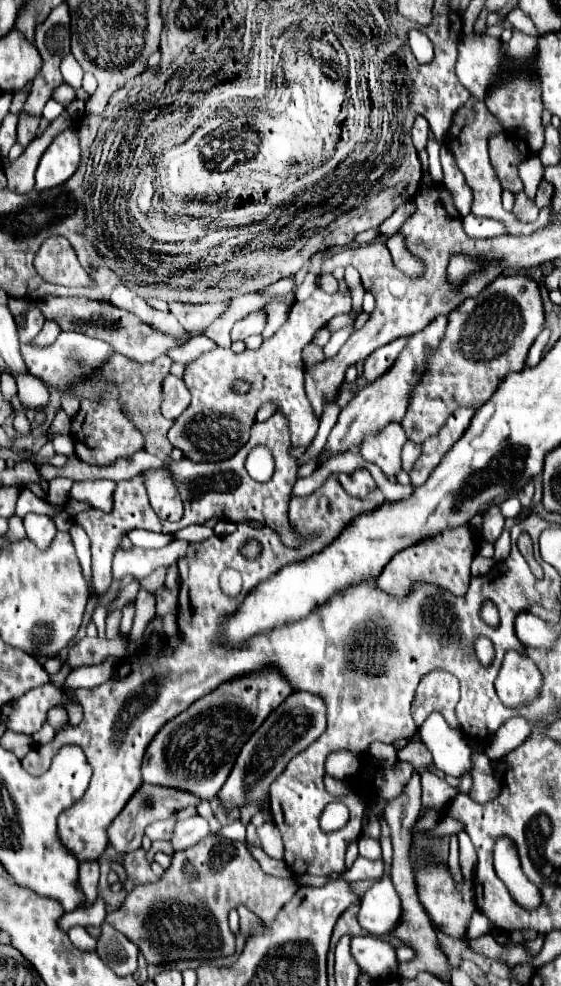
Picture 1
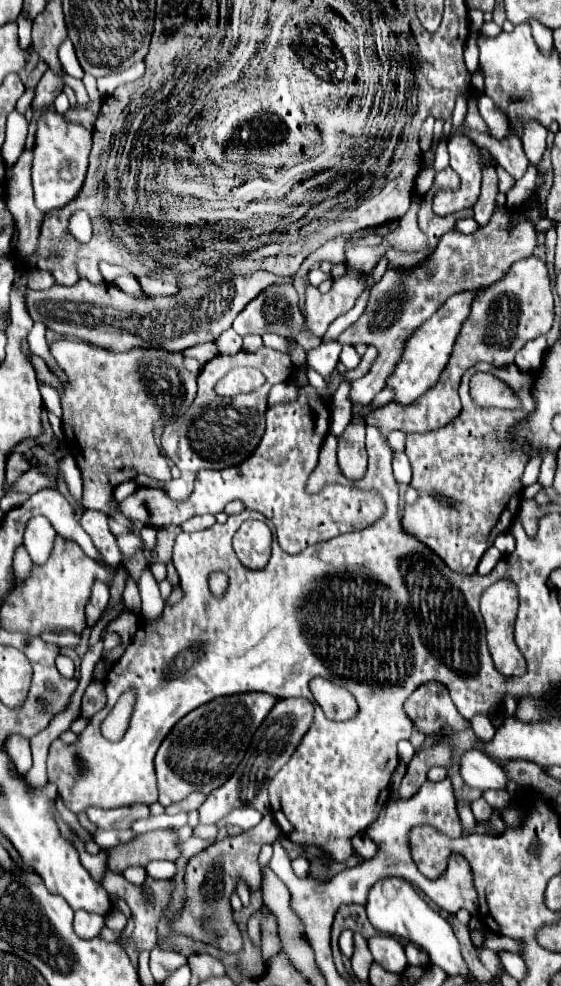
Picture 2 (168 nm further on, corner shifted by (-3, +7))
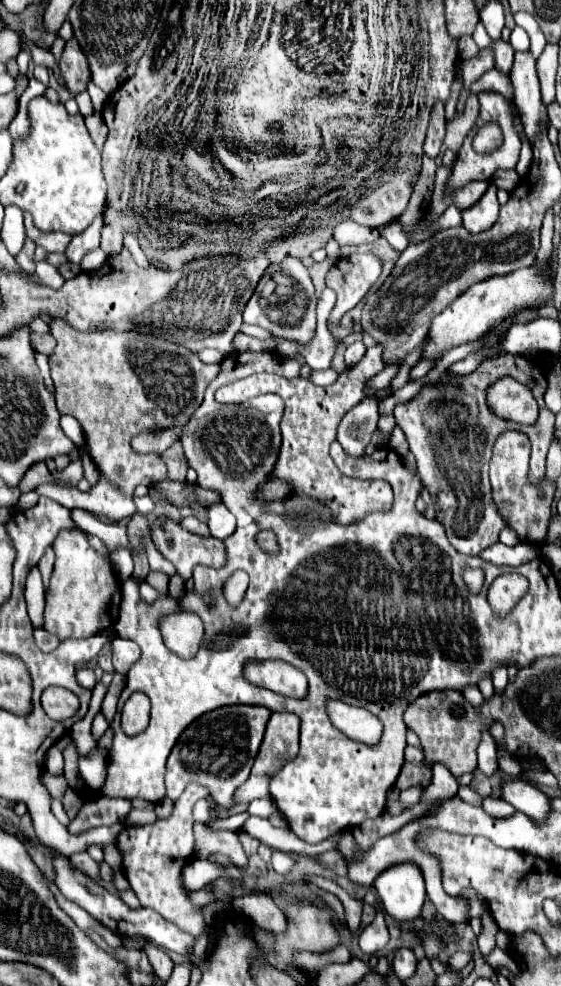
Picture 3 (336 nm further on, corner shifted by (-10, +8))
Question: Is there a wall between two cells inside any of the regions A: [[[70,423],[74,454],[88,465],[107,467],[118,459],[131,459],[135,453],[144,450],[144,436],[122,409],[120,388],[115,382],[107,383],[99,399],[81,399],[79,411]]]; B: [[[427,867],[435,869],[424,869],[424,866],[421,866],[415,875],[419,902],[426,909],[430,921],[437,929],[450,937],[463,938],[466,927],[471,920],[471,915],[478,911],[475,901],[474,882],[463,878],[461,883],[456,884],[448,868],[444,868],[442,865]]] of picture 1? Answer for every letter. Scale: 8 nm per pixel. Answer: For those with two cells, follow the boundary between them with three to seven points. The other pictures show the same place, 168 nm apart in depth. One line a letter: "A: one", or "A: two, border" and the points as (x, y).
A: one
B: one

